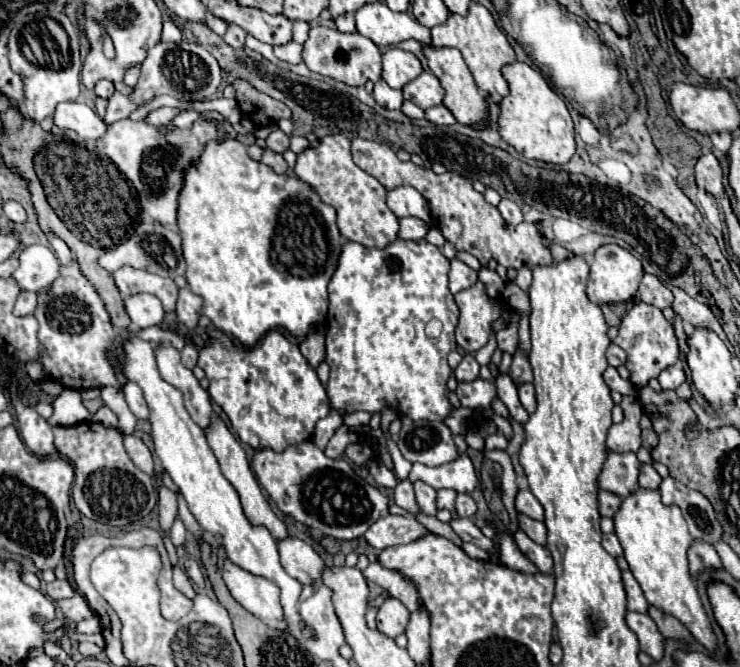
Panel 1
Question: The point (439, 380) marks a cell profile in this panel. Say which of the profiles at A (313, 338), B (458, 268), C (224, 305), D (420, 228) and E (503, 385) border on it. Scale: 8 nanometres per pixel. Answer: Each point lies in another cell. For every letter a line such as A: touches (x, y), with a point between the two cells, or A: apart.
A: touches (324, 345)
B: touches (448, 279)
C: touches (331, 279)
D: touches (411, 240)
E: apart

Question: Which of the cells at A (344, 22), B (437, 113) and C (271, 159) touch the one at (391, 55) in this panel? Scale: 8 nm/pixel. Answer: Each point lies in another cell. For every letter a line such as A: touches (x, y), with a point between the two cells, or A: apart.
A: apart
B: apart
C: apart

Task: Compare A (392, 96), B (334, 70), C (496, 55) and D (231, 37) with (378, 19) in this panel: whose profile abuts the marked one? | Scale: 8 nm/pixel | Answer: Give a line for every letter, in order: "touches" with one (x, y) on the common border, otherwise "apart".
A: apart
B: touches (370, 39)
C: touches (431, 38)
D: apart

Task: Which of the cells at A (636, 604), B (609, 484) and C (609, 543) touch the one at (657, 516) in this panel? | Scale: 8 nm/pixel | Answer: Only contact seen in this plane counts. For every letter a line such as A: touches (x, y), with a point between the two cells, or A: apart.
A: touches (640, 587)
B: touches (631, 493)
C: touches (620, 543)

